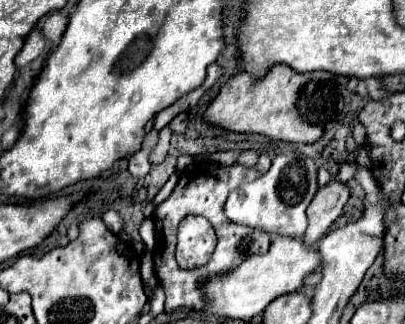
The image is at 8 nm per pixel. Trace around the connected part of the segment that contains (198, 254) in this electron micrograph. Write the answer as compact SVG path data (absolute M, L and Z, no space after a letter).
M198 215L182 219L177 233L175 258L182 269L200 269L210 261L216 247L216 233L212 225Z

